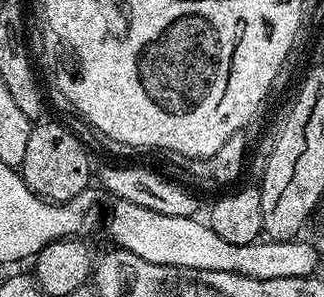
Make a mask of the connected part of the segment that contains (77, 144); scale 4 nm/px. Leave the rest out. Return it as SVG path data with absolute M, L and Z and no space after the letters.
M47 120L33 123L32 133L26 141L26 158L22 158L18 171L26 186L30 186L30 190L34 190L42 199L64 204L89 188L91 180L88 179L91 176L93 179L94 168L92 172L83 142L66 125Z

